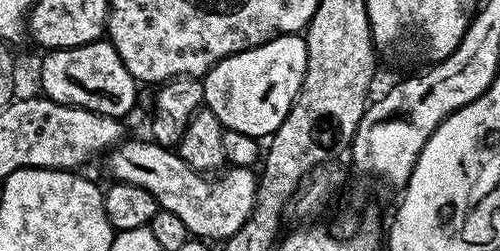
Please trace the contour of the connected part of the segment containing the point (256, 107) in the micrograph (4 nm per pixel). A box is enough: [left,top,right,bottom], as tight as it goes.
[204,34,307,140]

